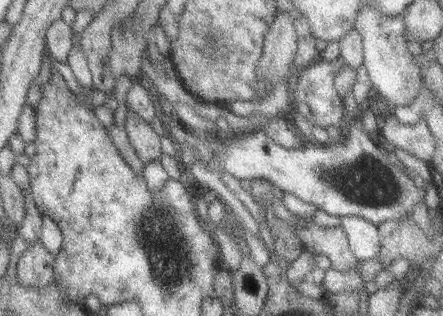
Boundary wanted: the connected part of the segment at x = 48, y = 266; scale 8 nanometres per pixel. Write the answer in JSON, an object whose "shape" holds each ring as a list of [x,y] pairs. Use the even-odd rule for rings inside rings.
{"shape":[[[40,242],[28,244],[26,250],[16,261],[16,281],[18,286],[28,289],[44,290],[53,281],[55,257],[48,254]]]}

